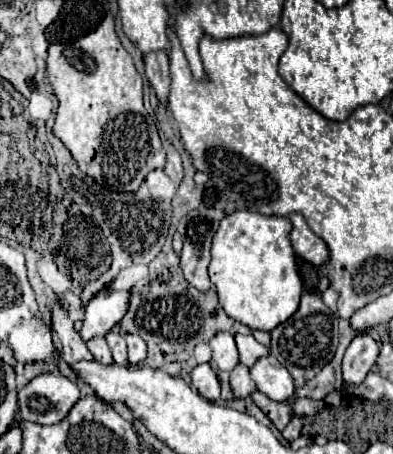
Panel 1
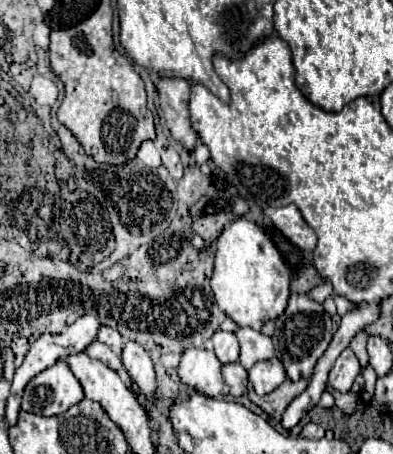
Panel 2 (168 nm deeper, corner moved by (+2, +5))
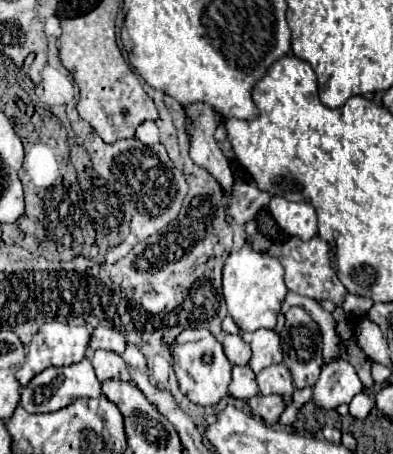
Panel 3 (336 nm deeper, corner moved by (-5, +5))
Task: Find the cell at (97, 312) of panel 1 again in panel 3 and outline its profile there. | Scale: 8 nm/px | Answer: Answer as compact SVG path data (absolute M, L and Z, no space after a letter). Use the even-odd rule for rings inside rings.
M50 322L44 324L32 338L30 346L28 346L28 354L26 354L26 362L22 364L22 368L16 372L16 380L20 386L28 386L28 382L40 374L42 370L50 368L50 366L70 366L80 362L86 356L86 348L90 344L92 338L92 330L88 326L70 326L70 324L60 324L60 322Z

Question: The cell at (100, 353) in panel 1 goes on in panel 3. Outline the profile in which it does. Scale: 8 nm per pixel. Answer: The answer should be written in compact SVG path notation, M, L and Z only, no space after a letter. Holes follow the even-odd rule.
M94 350L94 352L90 352L90 362L92 362L94 372L96 372L100 382L104 382L108 378L130 380L130 374L128 374L128 368L126 368L122 356L118 356L112 350Z

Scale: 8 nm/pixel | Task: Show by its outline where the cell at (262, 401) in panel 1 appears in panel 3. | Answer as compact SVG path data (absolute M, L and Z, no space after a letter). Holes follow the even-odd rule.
M258 394L258 396L252 396L252 398L248 400L248 406L250 406L250 410L252 410L256 416L264 418L268 424L276 424L276 422L280 420L280 414L282 414L284 408L286 408L284 396L280 396L280 394L270 394L270 396Z

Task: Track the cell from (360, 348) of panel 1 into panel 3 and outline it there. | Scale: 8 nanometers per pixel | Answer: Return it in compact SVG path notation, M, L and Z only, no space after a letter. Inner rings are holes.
M334 360L322 368L318 382L314 384L312 402L320 408L336 408L340 404L350 404L350 400L362 392L364 386L346 360Z

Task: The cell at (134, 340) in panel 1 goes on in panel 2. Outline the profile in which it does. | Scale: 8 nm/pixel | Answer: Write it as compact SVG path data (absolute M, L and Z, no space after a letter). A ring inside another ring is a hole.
M129 340L123 346L123 366L129 372L133 384L139 386L139 392L145 394L149 400L153 400L155 392L157 392L157 380L155 380L155 372L153 372L153 362L149 358L149 354L145 352L143 346L139 346L137 342Z

